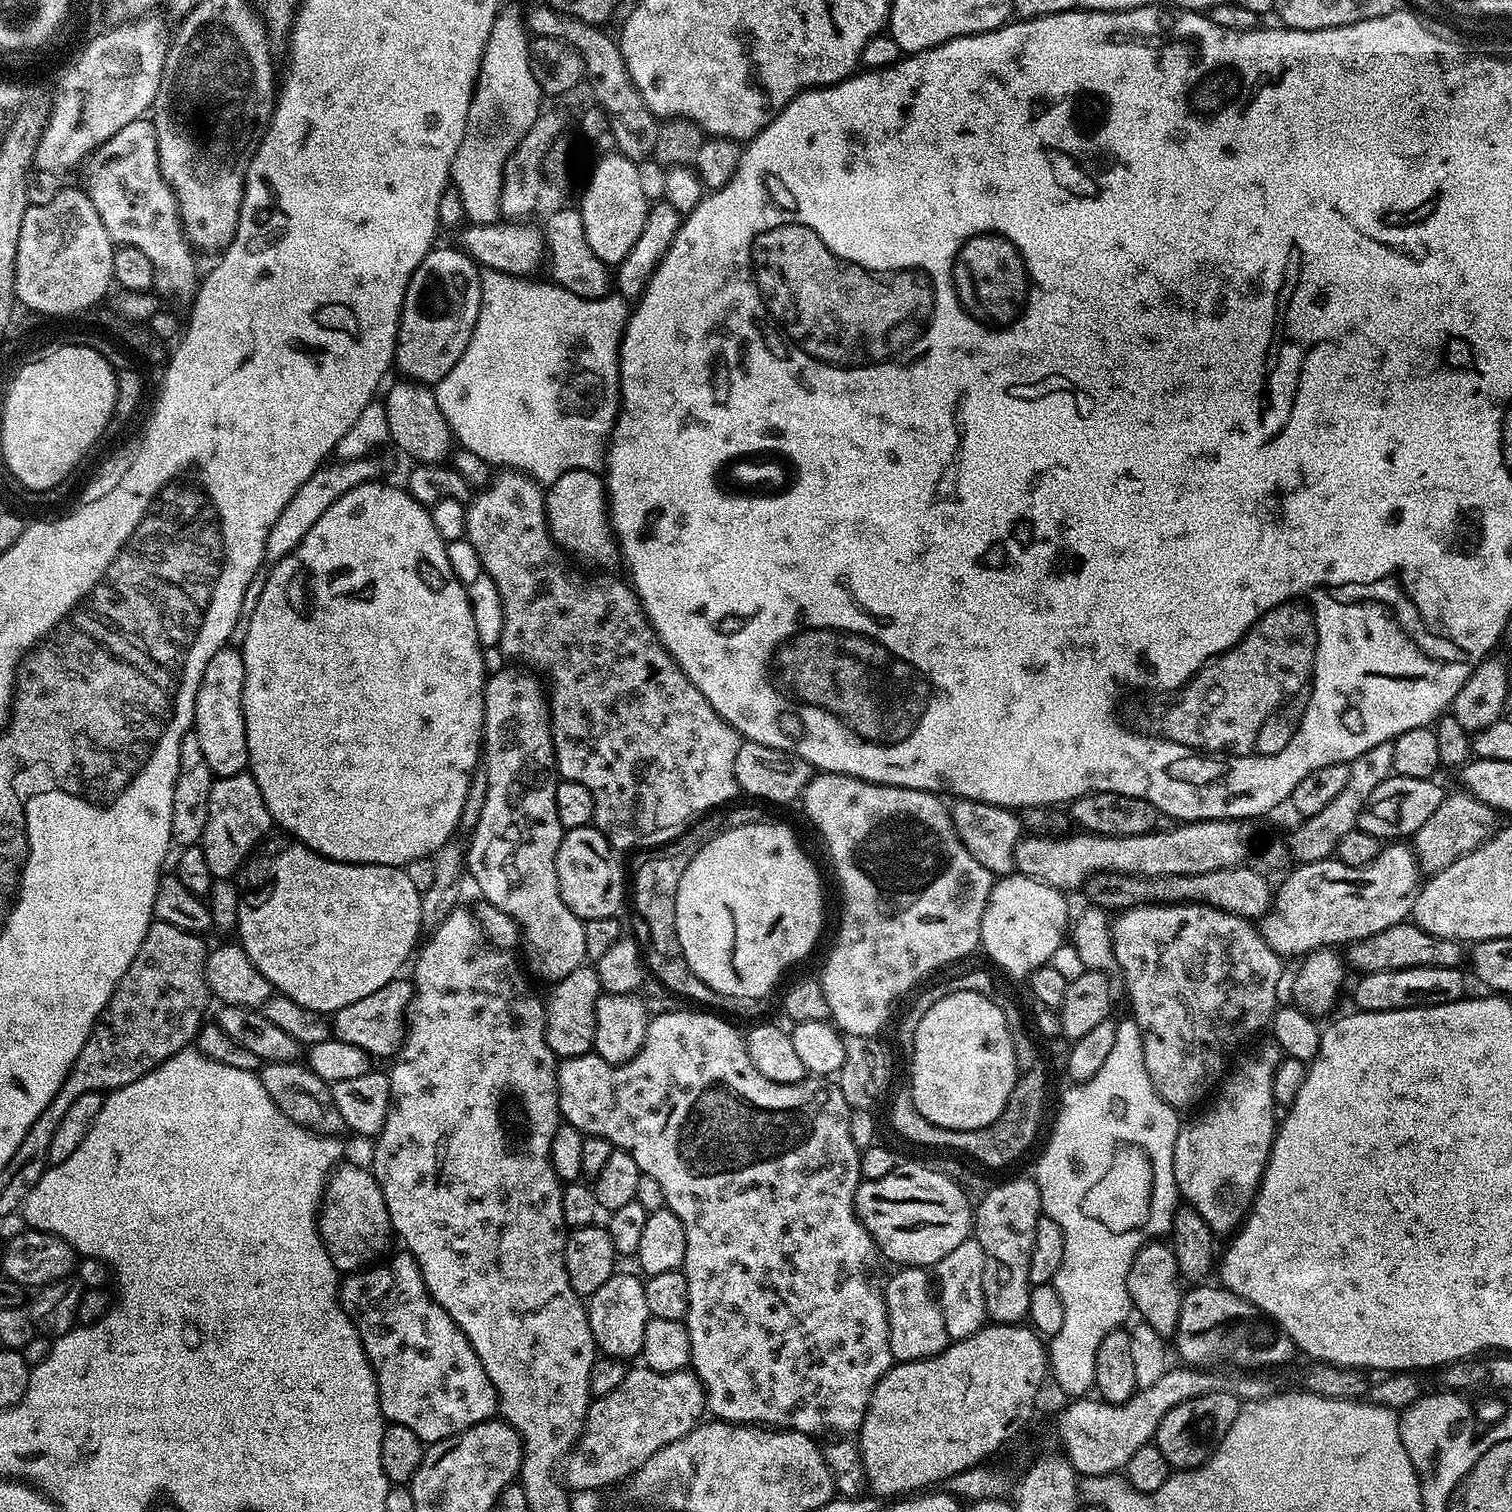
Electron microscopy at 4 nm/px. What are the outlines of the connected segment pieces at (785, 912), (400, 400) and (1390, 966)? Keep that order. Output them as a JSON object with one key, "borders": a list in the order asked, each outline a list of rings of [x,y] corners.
{"borders":[[[[747,824],[737,828],[727,828],[725,832],[719,832],[713,840],[707,840],[690,858],[686,870],[682,870],[682,878],[678,882],[678,894],[676,895],[676,921],[678,922],[678,942],[680,943],[680,956],[688,963],[690,970],[710,990],[727,996],[745,996],[758,1001],[765,999],[764,995],[780,980],[780,975],[791,964],[799,962],[803,956],[812,952],[816,939],[820,936],[820,927],[824,924],[824,888],[820,885],[820,872],[812,865],[810,857],[804,853],[802,845],[796,841],[796,836],[784,824]]],[[[400,378],[400,381],[397,382],[396,385],[393,386],[392,389],[388,392],[388,397],[383,397],[382,403],[384,409],[386,410],[386,422],[390,422],[390,440],[394,445],[397,444],[398,447],[401,448],[402,451],[405,452],[406,455],[412,459],[412,462],[419,462],[421,464],[438,464],[444,461],[447,461],[449,457],[451,457],[454,451],[454,437],[452,435],[452,431],[450,430],[450,426],[446,422],[446,418],[442,414],[442,410],[438,410],[438,402],[436,401],[436,393],[433,391],[431,387],[427,383],[417,383],[415,380]]],[[[1401,922],[1374,934],[1365,940],[1355,940],[1347,945],[1346,960],[1357,968],[1357,973],[1377,972],[1378,970],[1402,970],[1418,966],[1442,966],[1443,968],[1460,968],[1466,960],[1466,948],[1461,941],[1450,938],[1438,938],[1426,934],[1415,922]]]]}

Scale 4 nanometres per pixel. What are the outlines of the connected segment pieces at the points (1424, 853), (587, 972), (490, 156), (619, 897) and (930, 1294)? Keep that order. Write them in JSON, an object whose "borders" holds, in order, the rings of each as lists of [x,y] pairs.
{"borders":[[[[1457,790],[1453,796],[1452,793],[1445,795],[1442,806],[1438,806],[1438,810],[1434,810],[1434,815],[1422,822],[1422,826],[1410,840],[1410,847],[1420,863],[1421,873],[1435,874],[1446,870],[1446,866],[1450,866],[1467,852],[1473,852],[1478,846],[1482,846],[1491,836],[1496,835],[1496,819],[1496,809],[1469,792]]],[[[581,966],[570,970],[561,980],[551,985],[552,993],[546,996],[546,1042],[557,1058],[586,1056],[596,1042],[596,1003],[602,994],[600,979],[595,967]]],[[[503,7],[496,15],[483,51],[479,78],[468,111],[469,129],[465,132],[462,146],[458,148],[449,172],[451,185],[457,189],[462,210],[471,224],[492,224],[499,217],[505,162],[542,111],[540,102],[543,102],[544,95],[530,72],[529,42],[530,36],[524,27],[521,11]]],[[[595,826],[569,828],[565,831],[556,855],[556,873],[562,902],[579,920],[610,918],[619,913],[626,896],[626,876],[616,861],[617,853],[607,836]]],[[[900,1266],[895,1271],[888,1285],[882,1288],[884,1305],[888,1311],[893,1361],[925,1360],[945,1352],[950,1343],[946,1334],[946,1318],[942,1318],[940,1301],[934,1291],[934,1280],[929,1269]]]]}

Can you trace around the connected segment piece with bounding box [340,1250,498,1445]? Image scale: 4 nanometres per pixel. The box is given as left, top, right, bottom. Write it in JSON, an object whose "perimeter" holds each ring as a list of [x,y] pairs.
{"perimeter":[[[400,1250],[400,1253],[396,1257],[394,1256],[387,1262],[380,1262],[375,1266],[362,1268],[358,1272],[345,1275],[340,1281],[340,1305],[344,1307],[344,1313],[354,1322],[362,1346],[366,1350],[366,1358],[376,1375],[378,1402],[385,1421],[388,1424],[406,1426],[406,1430],[414,1430],[414,1434],[418,1434],[418,1438],[423,1440],[425,1445],[436,1444],[440,1440],[457,1436],[459,1432],[465,1432],[466,1429],[473,1428],[474,1425],[481,1424],[484,1420],[493,1419],[498,1412],[496,1391],[490,1378],[486,1378],[486,1370],[482,1370],[482,1362],[478,1362],[478,1354],[474,1354],[466,1334],[462,1334],[450,1318],[450,1314],[446,1314],[446,1310],[442,1310],[442,1306],[438,1306],[438,1302],[432,1300],[432,1295],[428,1293],[428,1287],[422,1278],[415,1256],[411,1256],[407,1250]]]}

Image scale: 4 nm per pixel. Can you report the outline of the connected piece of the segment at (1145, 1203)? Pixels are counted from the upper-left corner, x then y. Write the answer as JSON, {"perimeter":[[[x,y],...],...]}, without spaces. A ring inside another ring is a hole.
{"perimeter":[[[1135,1022],[1129,1028],[1117,1027],[1114,1047],[1098,1074],[1084,1084],[1073,1083],[1063,1089],[1063,1115],[1055,1140],[1046,1140],[1044,1153],[1036,1160],[1034,1179],[1040,1191],[1043,1215],[1054,1218],[1062,1226],[1066,1250],[1062,1253],[1062,1267],[1052,1279],[1062,1300],[1065,1321],[1062,1328],[1047,1341],[1050,1376],[1068,1398],[1084,1398],[1093,1391],[1094,1356],[1106,1334],[1121,1327],[1128,1312],[1133,1311],[1128,1297],[1126,1278],[1136,1257],[1136,1251],[1149,1240],[1167,1237],[1172,1230],[1172,1219],[1178,1207],[1178,1193],[1174,1182],[1174,1146],[1180,1133],[1181,1117],[1154,1090],[1142,1054],[1142,1034]]]}

